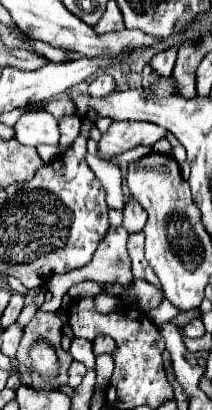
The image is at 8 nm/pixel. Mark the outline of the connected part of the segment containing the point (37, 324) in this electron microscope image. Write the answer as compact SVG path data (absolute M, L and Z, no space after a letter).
M62 308L57 313L48 313L41 311L41 309L35 313L35 317L29 321L29 325L23 331L21 345L17 349L17 361L23 363L23 365L29 365L29 355L27 355L29 345L37 337L43 337L43 339L51 341L57 347L57 355L59 355L59 359L63 359L63 367L65 367L65 372L59 372L57 383L67 385L69 379L68 371L71 363L73 363L73 357L61 347L61 327L64 313L65 310Z

